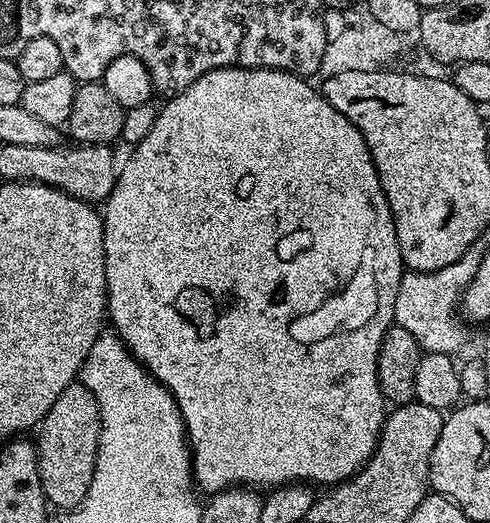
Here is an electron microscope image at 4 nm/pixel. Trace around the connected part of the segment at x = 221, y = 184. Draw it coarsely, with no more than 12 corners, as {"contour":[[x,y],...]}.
{"contour":[[308,79],[168,97],[112,331],[202,493],[373,456],[403,275]]}

